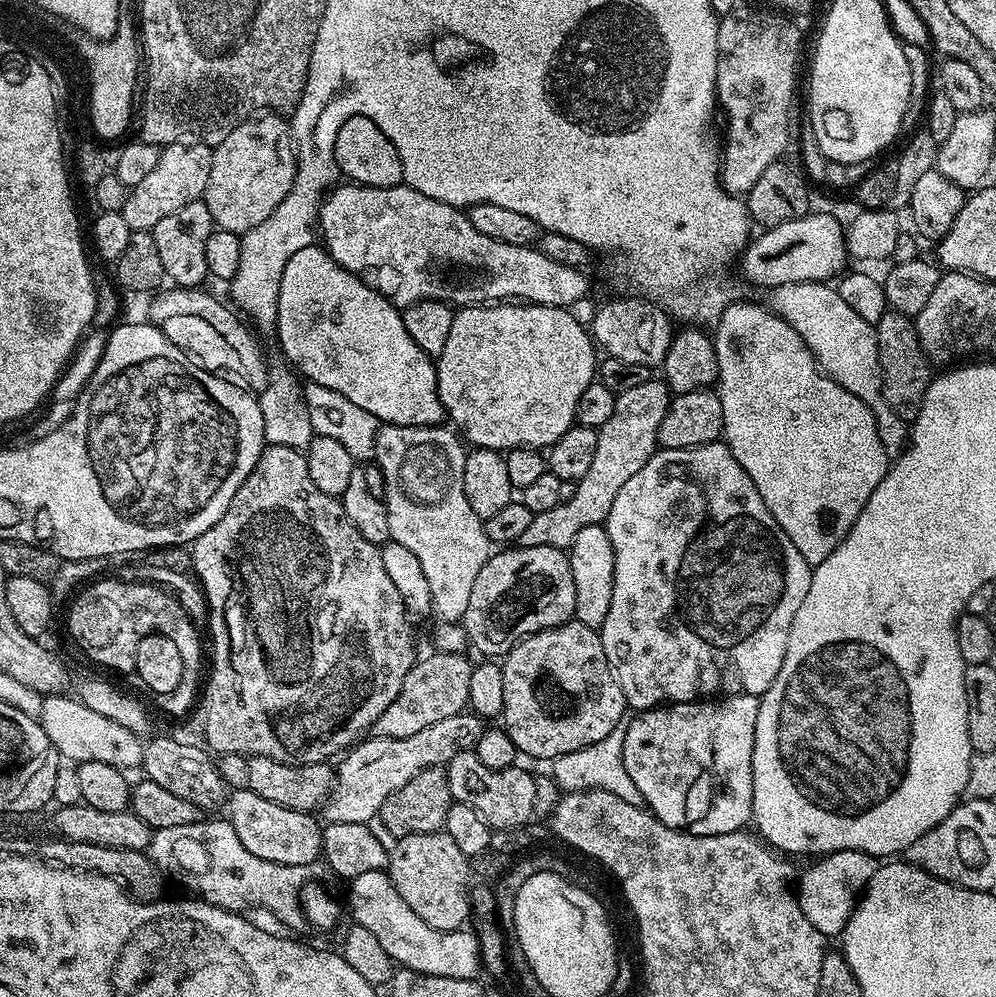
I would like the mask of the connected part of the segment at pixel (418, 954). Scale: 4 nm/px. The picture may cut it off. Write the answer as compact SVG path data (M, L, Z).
M387 871L358 874L358 878L351 880L350 888L352 893L348 896L348 904L352 907L351 919L366 926L370 934L375 934L378 942L382 942L382 947L386 949L386 954L390 954L399 967L463 980L476 980L481 975L480 947L475 932L443 932L434 930L434 926L426 926L426 922L422 922L422 918L418 918L418 914L414 914L406 902L402 902Z

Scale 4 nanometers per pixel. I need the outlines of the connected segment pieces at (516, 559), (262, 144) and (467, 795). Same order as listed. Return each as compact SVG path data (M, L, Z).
M508 546L503 550L493 551L482 570L478 570L478 578L474 578L474 586L470 586L470 602L466 605L462 627L468 635L469 645L473 649L476 647L484 655L481 657L503 658L517 640L566 624L575 614L574 574L570 570L567 551L554 546Z
M260 114L239 124L220 144L212 148L210 162L210 182L206 182L206 190L202 197L212 215L212 223L216 228L243 234L254 230L258 222L266 222L274 210L278 210L278 202L290 194L290 186L294 186L296 177L296 145L292 143L292 130L289 121L280 114Z
M475 751L454 754L446 766L452 799L455 803L472 807L492 830L518 829L527 825L535 813L536 776L520 767L490 770L490 766L478 762Z

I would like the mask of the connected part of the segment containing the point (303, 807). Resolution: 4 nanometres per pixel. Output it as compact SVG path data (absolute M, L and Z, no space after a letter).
M226 754L219 757L218 767L229 789L250 790L250 794L258 794L258 798L270 798L272 802L298 809L299 812L315 811L327 799L335 783L335 769L327 761L291 765L280 763L274 758Z

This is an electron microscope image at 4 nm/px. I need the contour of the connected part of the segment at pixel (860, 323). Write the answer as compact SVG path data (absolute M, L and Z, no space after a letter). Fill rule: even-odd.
M827 283L818 284L784 284L781 288L771 289L771 311L783 318L787 324L794 326L806 342L806 346L816 355L816 363L823 368L825 374L834 382L838 382L850 394L862 398L866 406L876 416L878 438L882 438L882 446L889 457L895 458L904 453L908 443L910 428L900 419L884 400L882 390L882 374L878 362L878 346L876 345L876 329L868 324L846 302L842 302L839 291Z

